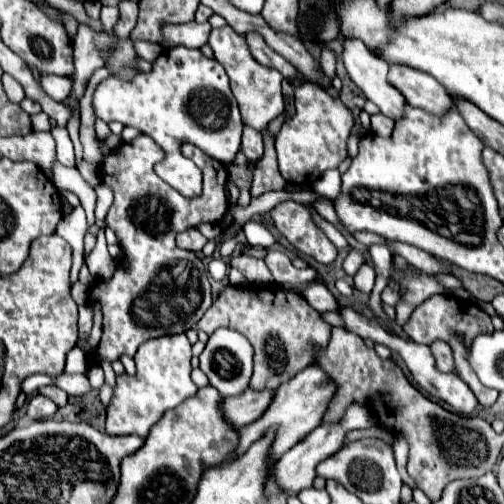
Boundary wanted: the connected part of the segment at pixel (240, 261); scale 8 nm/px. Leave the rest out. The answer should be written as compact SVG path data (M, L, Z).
M233 256L231 268L237 268L245 276L245 280L251 284L271 284L273 282L273 276L263 260L249 258L249 256Z

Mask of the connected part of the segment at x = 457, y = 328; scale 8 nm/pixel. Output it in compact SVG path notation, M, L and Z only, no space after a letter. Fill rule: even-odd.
M437 294L437 296L431 296L427 298L421 306L417 306L417 310L413 312L413 316L409 318L409 322L403 326L405 334L419 342L419 344L433 344L435 340L443 340L451 346L453 350L453 356L455 356L455 364L457 364L457 374L463 378L463 382L473 390L473 394L477 396L479 404L481 406L491 406L499 392L497 390L491 390L487 386L483 386L477 378L477 374L473 372L473 368L469 366L469 360L467 360L467 352L469 352L469 346L473 342L473 338L477 334L493 334L493 324L491 324L491 318L481 310L477 308L475 304L463 304L465 300L459 300L455 296L445 296L445 294Z

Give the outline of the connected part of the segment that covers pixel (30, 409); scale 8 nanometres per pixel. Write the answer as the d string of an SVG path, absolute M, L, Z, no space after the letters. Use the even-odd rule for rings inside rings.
M35 394L29 398L27 404L27 416L31 420L41 420L41 418L51 418L57 412L57 404L53 400L49 400L47 396Z

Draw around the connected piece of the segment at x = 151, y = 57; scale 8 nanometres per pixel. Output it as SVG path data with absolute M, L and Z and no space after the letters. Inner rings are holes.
M135 42L135 48L137 48L137 54L147 62L155 62L159 58L159 54L163 52L161 46L155 46L151 42Z

